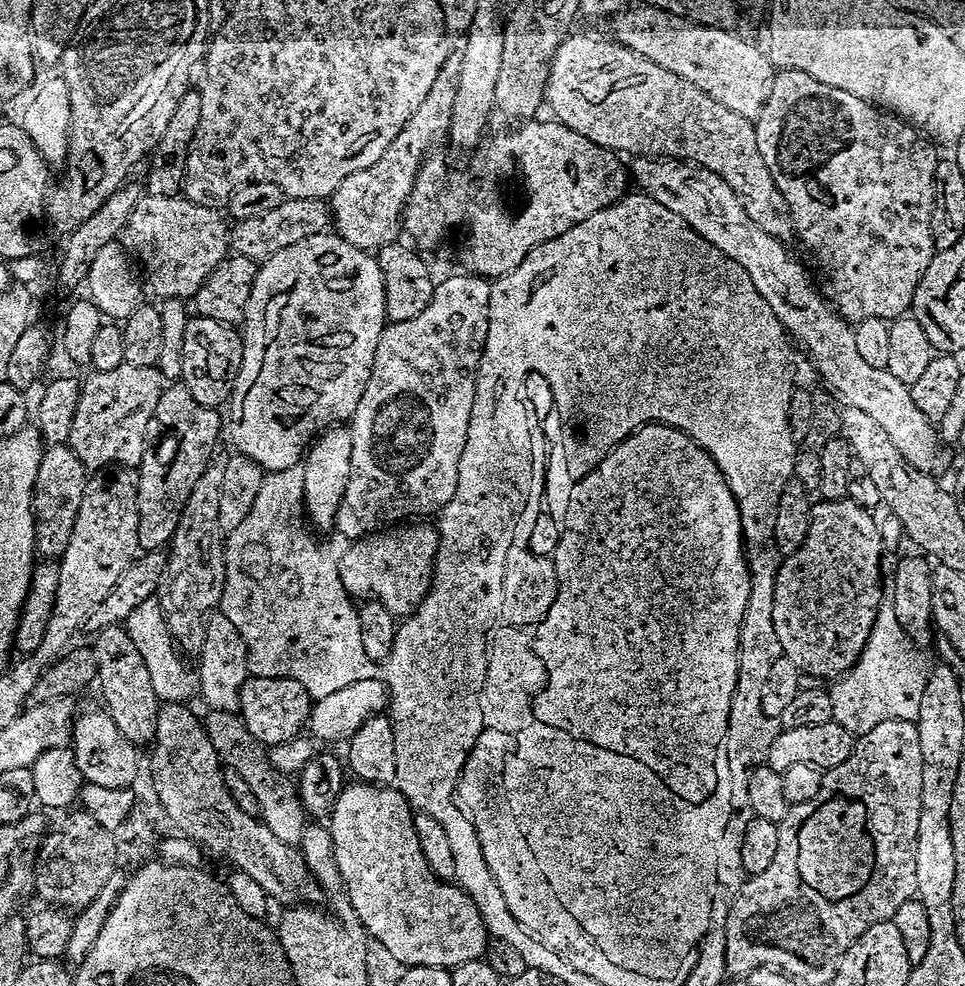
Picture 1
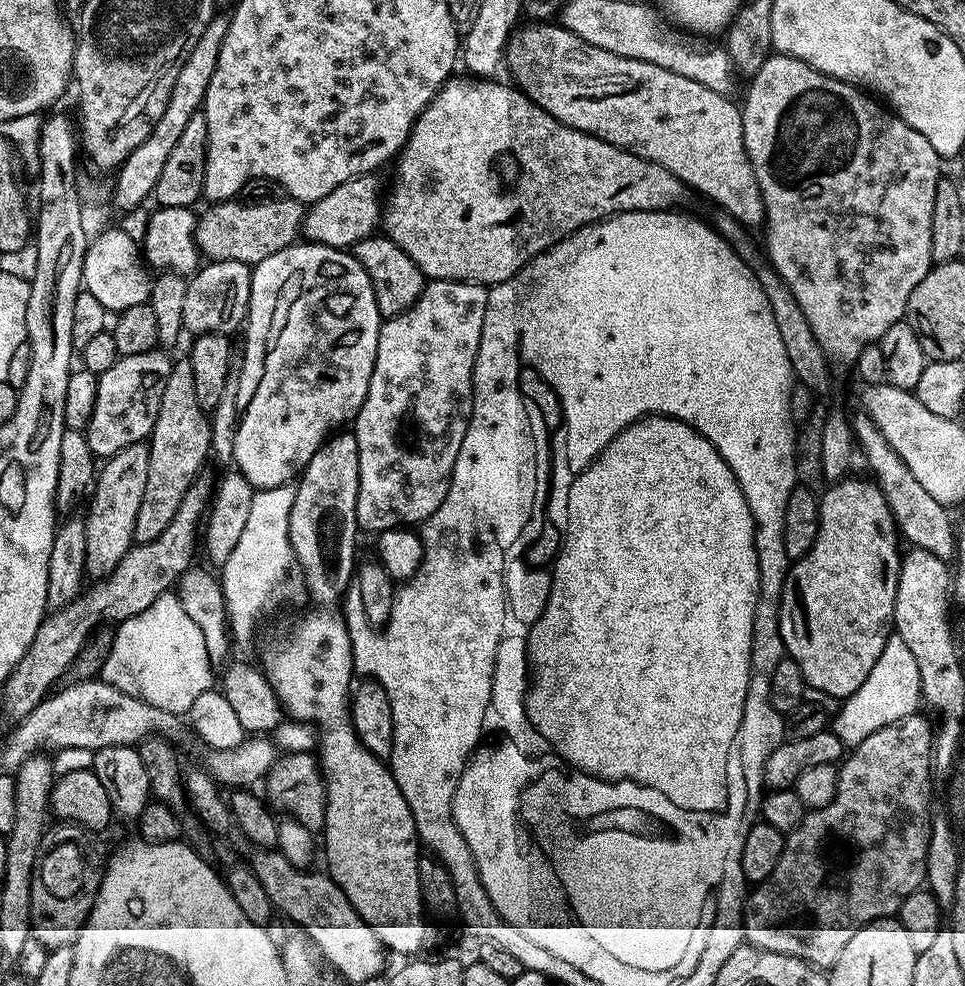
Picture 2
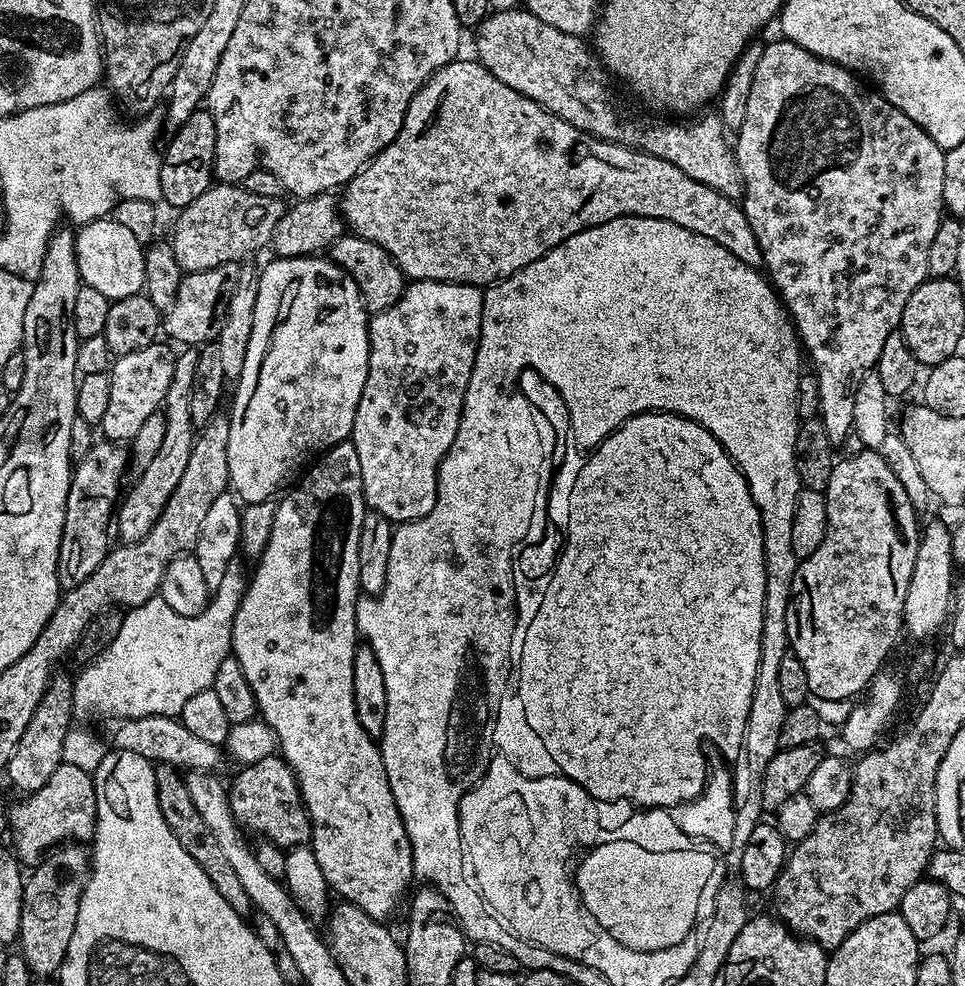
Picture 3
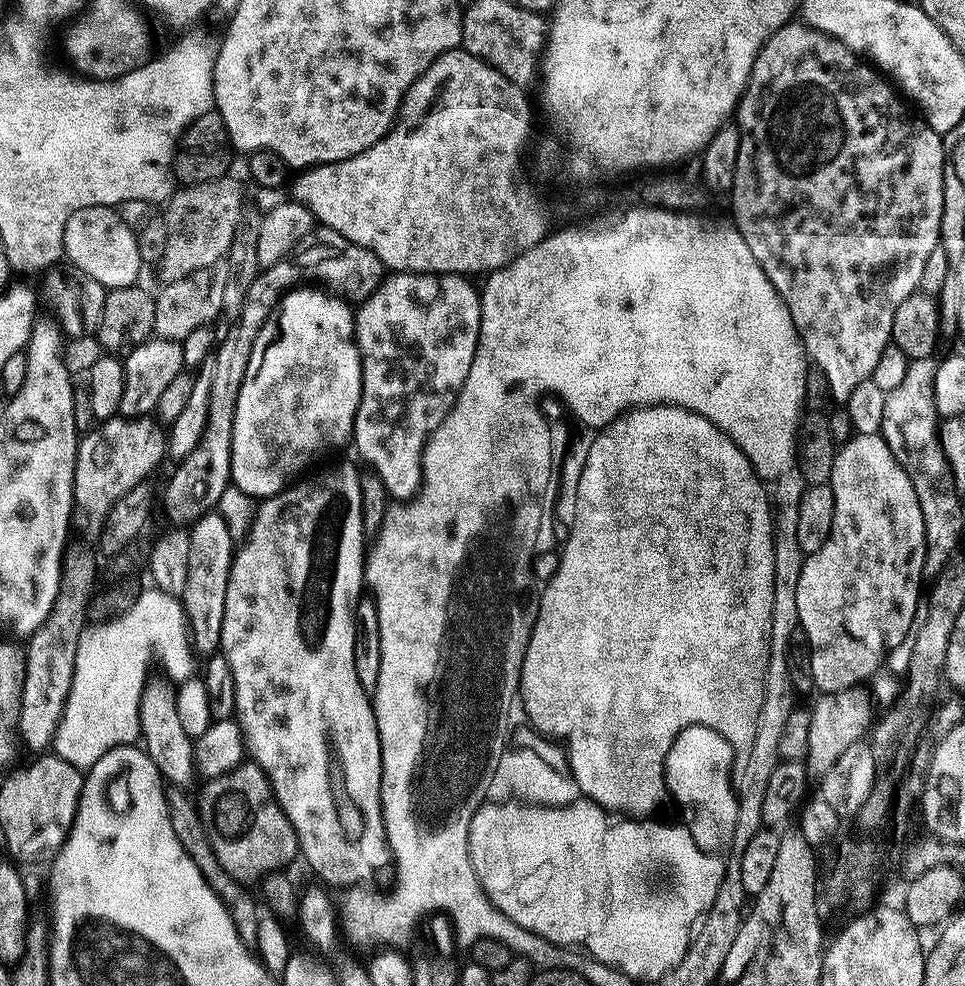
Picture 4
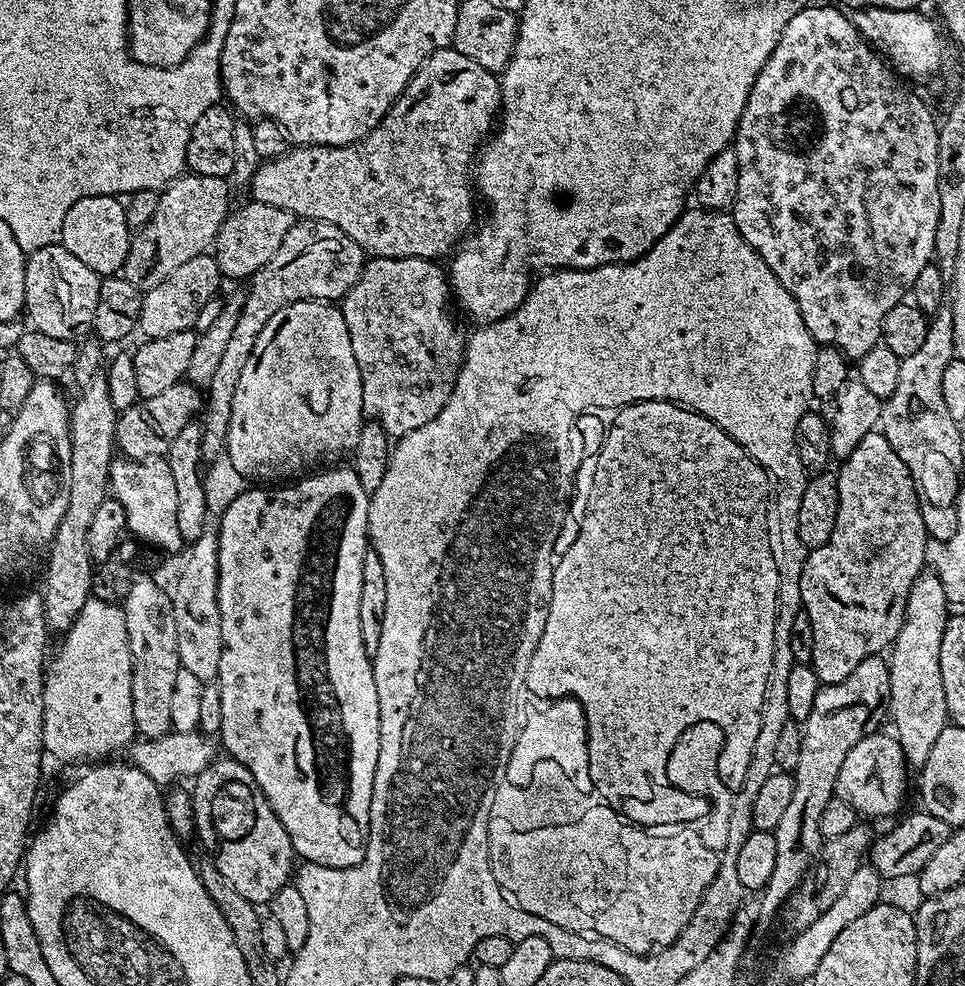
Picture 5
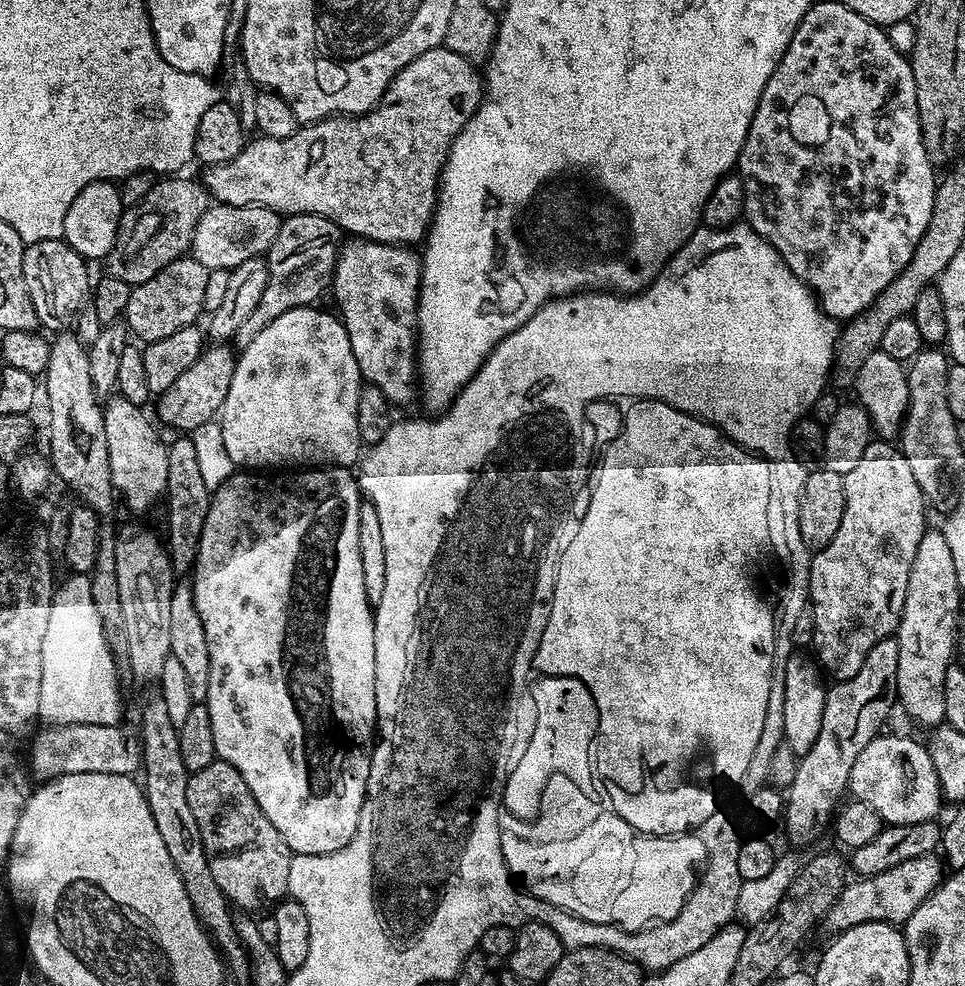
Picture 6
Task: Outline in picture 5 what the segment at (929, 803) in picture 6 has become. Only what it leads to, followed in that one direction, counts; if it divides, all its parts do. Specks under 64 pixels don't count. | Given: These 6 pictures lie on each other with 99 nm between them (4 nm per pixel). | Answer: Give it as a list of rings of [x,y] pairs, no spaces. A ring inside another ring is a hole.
[[[877,730],[872,735],[862,738],[850,754],[846,754],[846,762],[842,762],[842,770],[838,770],[836,796],[846,802],[858,814],[864,812],[868,816],[895,817],[904,804],[904,795],[908,792],[908,772],[910,765],[904,758],[904,750],[895,735],[883,736]]]

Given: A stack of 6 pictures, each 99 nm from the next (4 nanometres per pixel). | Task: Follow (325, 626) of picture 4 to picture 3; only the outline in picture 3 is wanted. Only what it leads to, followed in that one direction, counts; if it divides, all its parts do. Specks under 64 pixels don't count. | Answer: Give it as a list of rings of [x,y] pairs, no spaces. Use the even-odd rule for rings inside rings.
[[[351,439],[334,444],[323,453],[324,456],[312,469],[295,481],[296,488],[289,487],[279,497],[275,505],[273,522],[270,526],[268,541],[255,561],[256,569],[252,572],[252,581],[244,592],[244,597],[236,604],[236,613],[232,616],[232,651],[238,666],[242,666],[242,674],[246,674],[246,682],[250,682],[250,690],[254,690],[256,711],[259,719],[266,721],[276,736],[279,755],[292,768],[296,781],[300,784],[300,796],[304,800],[304,809],[312,820],[312,838],[310,846],[314,850],[314,858],[318,858],[318,866],[322,866],[322,874],[326,878],[329,889],[336,892],[349,904],[358,905],[368,916],[381,922],[396,908],[400,899],[405,899],[409,891],[408,879],[413,879],[412,847],[402,826],[402,818],[398,814],[398,806],[394,802],[394,794],[390,790],[390,782],[386,778],[384,763],[380,757],[377,741],[362,730],[358,722],[358,714],[354,706],[354,658],[358,647],[358,631],[356,629],[356,600],[361,591],[359,584],[359,530],[366,513],[364,487],[362,486],[362,466],[358,466],[358,450],[354,450]]]

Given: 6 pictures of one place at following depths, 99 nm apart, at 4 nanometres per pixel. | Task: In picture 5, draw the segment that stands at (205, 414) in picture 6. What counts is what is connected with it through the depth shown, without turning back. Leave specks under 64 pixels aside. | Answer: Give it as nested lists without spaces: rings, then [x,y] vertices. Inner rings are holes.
[[[181,382],[168,387],[162,394],[154,394],[154,398],[146,401],[148,407],[148,420],[139,416],[139,411],[129,410],[119,413],[116,417],[115,447],[120,448],[125,457],[129,460],[146,460],[155,457],[157,453],[164,454],[168,451],[168,441],[175,438],[178,430],[182,430],[187,424],[193,423],[201,415],[206,404],[206,396],[195,383]],[[200,390],[200,392],[199,392]],[[152,432],[160,441],[155,444],[152,441]],[[156,448],[160,452],[156,452]]]

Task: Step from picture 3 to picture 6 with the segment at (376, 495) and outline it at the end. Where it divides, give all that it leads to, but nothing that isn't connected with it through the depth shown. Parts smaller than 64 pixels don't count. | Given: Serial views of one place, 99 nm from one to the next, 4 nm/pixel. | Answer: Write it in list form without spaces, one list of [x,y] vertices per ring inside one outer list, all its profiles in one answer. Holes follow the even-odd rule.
[[[352,238],[341,247],[340,255],[336,257],[336,273],[332,276],[330,292],[336,295],[336,304],[340,307],[338,316],[344,321],[344,329],[350,338],[350,350],[354,350],[360,375],[367,383],[378,386],[393,406],[408,404],[418,396],[416,311],[420,301],[421,267],[421,253],[411,247]]]

